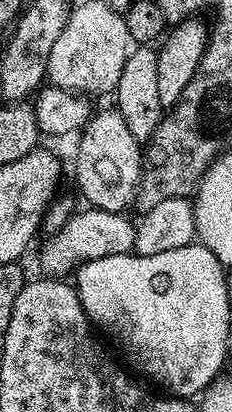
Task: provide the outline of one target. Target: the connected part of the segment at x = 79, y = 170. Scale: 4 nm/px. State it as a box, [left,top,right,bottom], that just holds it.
[73,107,143,213]

